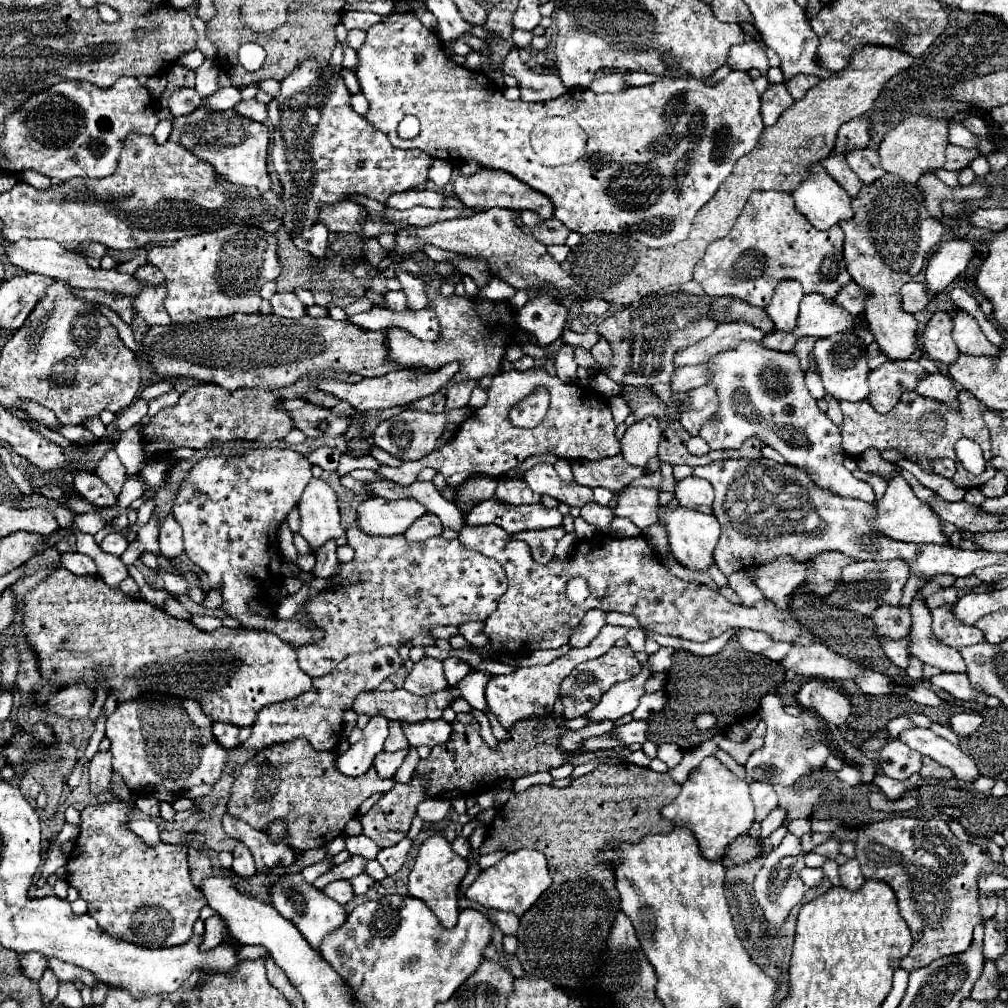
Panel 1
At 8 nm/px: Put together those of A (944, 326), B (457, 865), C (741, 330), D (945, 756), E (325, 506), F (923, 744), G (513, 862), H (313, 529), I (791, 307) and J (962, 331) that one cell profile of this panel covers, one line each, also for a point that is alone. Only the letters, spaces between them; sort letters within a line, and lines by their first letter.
A
B
C
D F
E H
G
I
J

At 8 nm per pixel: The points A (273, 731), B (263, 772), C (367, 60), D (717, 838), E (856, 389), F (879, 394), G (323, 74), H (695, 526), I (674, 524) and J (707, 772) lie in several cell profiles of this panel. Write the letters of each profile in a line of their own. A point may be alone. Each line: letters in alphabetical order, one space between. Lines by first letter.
A
B
C
D J
E
F
G
H I

